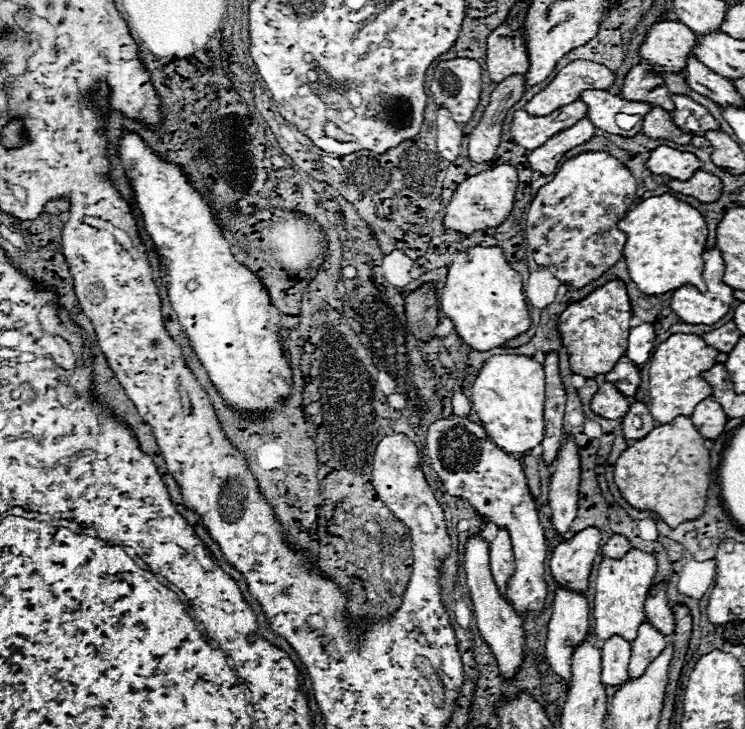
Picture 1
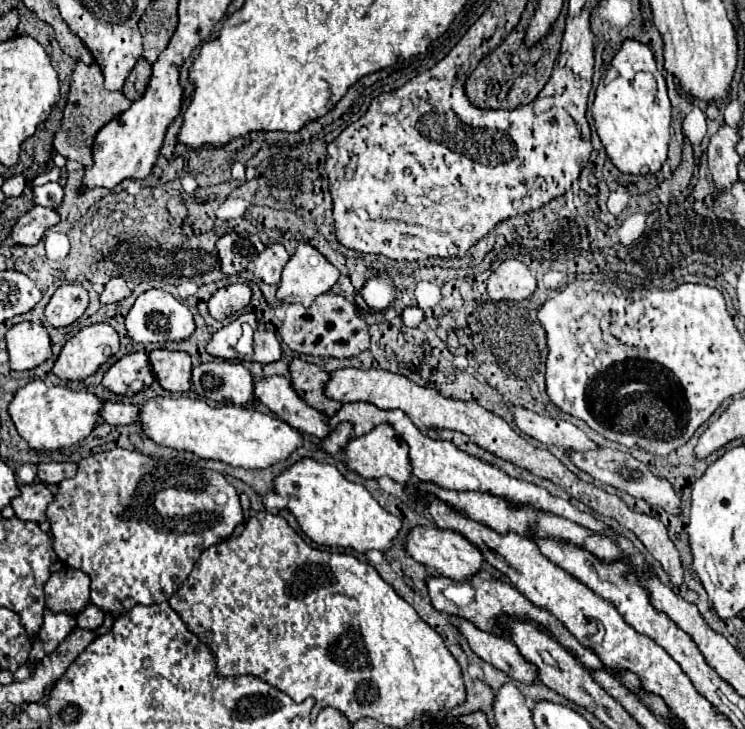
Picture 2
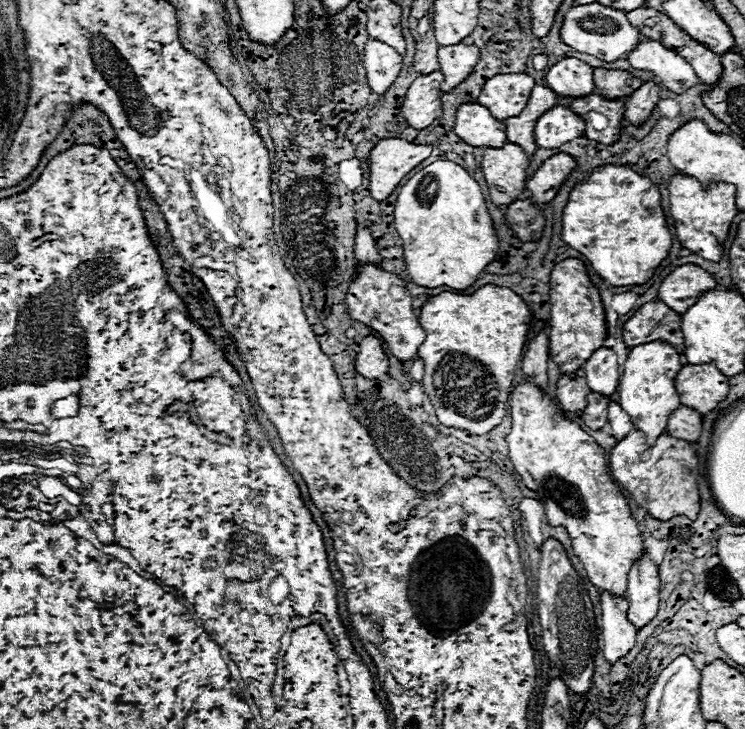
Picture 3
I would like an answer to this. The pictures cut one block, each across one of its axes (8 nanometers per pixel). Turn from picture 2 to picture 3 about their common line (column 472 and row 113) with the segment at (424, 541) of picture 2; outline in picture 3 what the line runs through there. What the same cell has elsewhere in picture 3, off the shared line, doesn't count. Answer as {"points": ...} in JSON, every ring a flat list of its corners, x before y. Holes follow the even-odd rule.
{"points":[[554,106,544,116,540,116,534,136,536,144,542,148,560,148,562,144,584,136,584,120,564,106]]}

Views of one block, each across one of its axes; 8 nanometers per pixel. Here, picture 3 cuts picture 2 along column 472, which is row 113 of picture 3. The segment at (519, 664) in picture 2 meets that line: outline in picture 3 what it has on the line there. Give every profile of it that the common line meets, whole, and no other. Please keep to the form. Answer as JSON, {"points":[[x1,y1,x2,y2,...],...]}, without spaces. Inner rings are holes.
{"points":[[644,82,644,84,626,100,624,118,626,118,632,126,642,126,642,124,650,118,654,106,656,106,658,100,660,100,658,90,660,90,660,88,658,88,654,82]]}

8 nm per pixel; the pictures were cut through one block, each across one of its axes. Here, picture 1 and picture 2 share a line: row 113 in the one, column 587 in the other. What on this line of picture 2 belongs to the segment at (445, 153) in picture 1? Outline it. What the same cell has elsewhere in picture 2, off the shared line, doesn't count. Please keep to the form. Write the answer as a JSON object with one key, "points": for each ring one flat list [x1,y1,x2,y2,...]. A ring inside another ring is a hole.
{"points":[[508,404,508,410,512,412,516,426,524,434,536,438,542,444,554,444,558,448,564,448,564,450,570,448,570,450,578,450,578,452,596,448,596,444,580,428,576,428,568,420,556,420,550,416,540,416,532,410,512,406,512,404]]}

